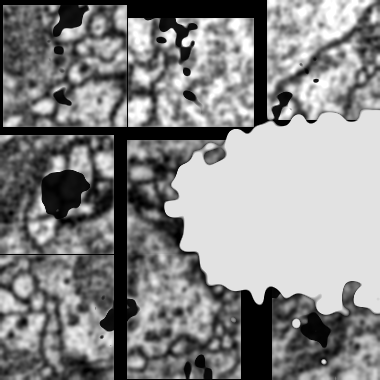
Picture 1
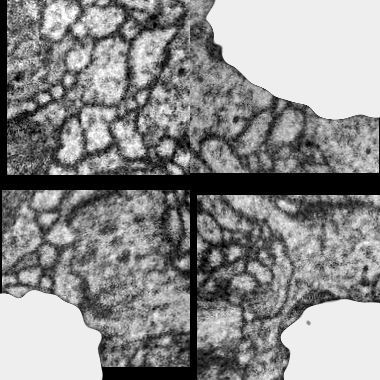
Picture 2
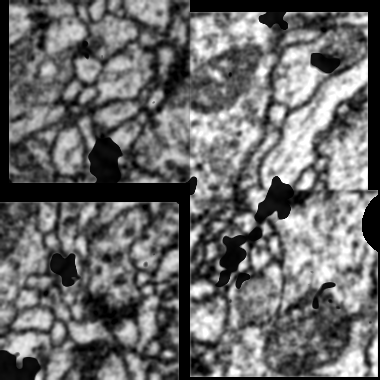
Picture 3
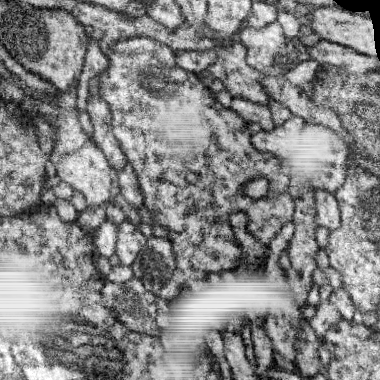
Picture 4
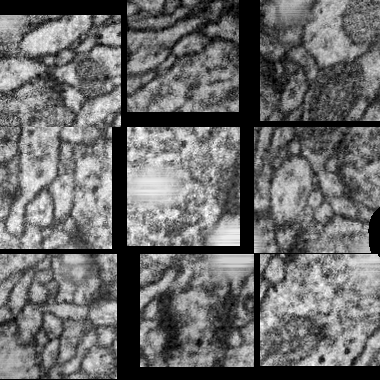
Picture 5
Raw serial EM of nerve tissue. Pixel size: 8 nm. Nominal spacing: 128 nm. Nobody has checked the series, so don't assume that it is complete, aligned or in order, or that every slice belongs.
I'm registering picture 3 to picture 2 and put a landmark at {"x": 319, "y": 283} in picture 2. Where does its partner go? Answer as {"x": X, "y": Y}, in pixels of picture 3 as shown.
{"x": 312, "y": 272}

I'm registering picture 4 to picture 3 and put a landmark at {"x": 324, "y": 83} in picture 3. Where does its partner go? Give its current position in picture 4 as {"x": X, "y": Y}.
{"x": 47, "y": 77}

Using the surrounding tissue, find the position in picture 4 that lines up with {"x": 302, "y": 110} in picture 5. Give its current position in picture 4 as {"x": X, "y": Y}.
{"x": 83, "y": 116}

